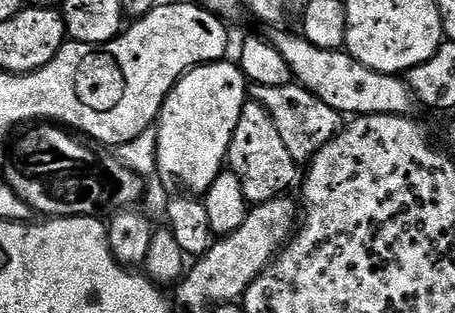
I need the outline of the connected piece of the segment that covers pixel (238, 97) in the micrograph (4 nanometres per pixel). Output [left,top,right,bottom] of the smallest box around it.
[155,59,247,195]

